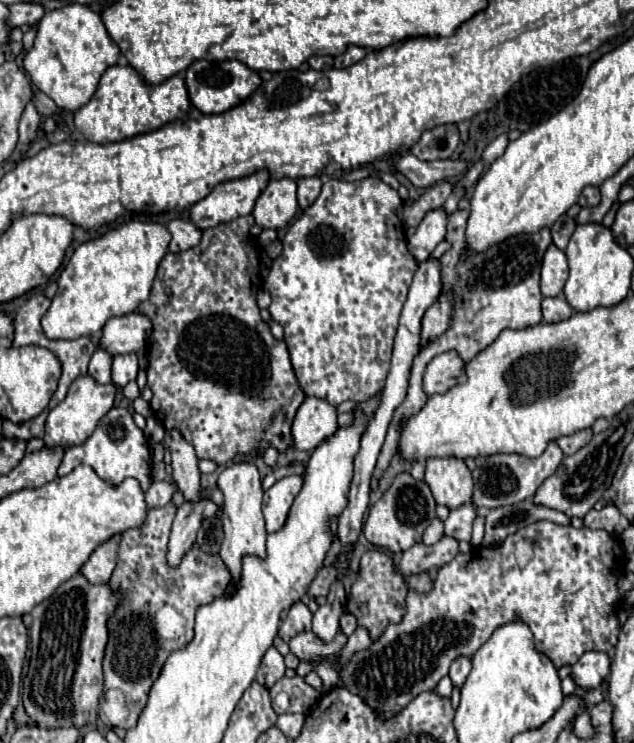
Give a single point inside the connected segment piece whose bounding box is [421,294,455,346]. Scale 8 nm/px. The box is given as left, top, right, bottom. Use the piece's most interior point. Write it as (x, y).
(436, 319)

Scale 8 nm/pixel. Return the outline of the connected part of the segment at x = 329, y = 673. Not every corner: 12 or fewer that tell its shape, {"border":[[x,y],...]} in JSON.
{"border":[[329,660],[315,668],[323,680],[323,692],[339,686],[339,676]]}

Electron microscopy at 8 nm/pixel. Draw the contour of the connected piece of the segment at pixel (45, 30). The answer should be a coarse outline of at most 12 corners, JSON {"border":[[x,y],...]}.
{"border":[[101,14],[39,20],[23,68],[59,110],[79,110],[121,52]]}

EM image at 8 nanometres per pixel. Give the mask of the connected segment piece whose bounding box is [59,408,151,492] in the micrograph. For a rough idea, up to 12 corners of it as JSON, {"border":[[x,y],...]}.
{"border":[[111,408],[59,476],[79,464],[119,486],[151,486],[151,450],[131,412]]}

